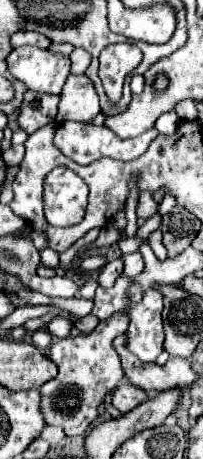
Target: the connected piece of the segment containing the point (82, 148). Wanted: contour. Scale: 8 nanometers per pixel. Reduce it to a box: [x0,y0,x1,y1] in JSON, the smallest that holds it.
[55,121,159,165]

